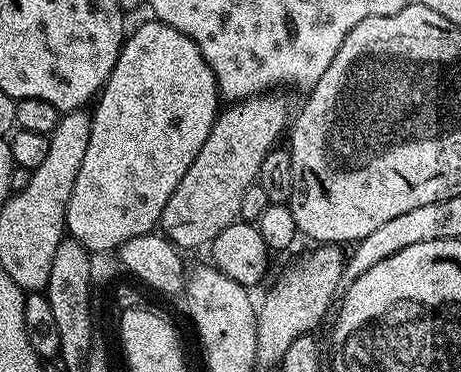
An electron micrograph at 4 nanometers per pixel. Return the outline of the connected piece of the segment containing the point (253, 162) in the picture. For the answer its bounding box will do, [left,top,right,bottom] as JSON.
[159,93,293,249]

